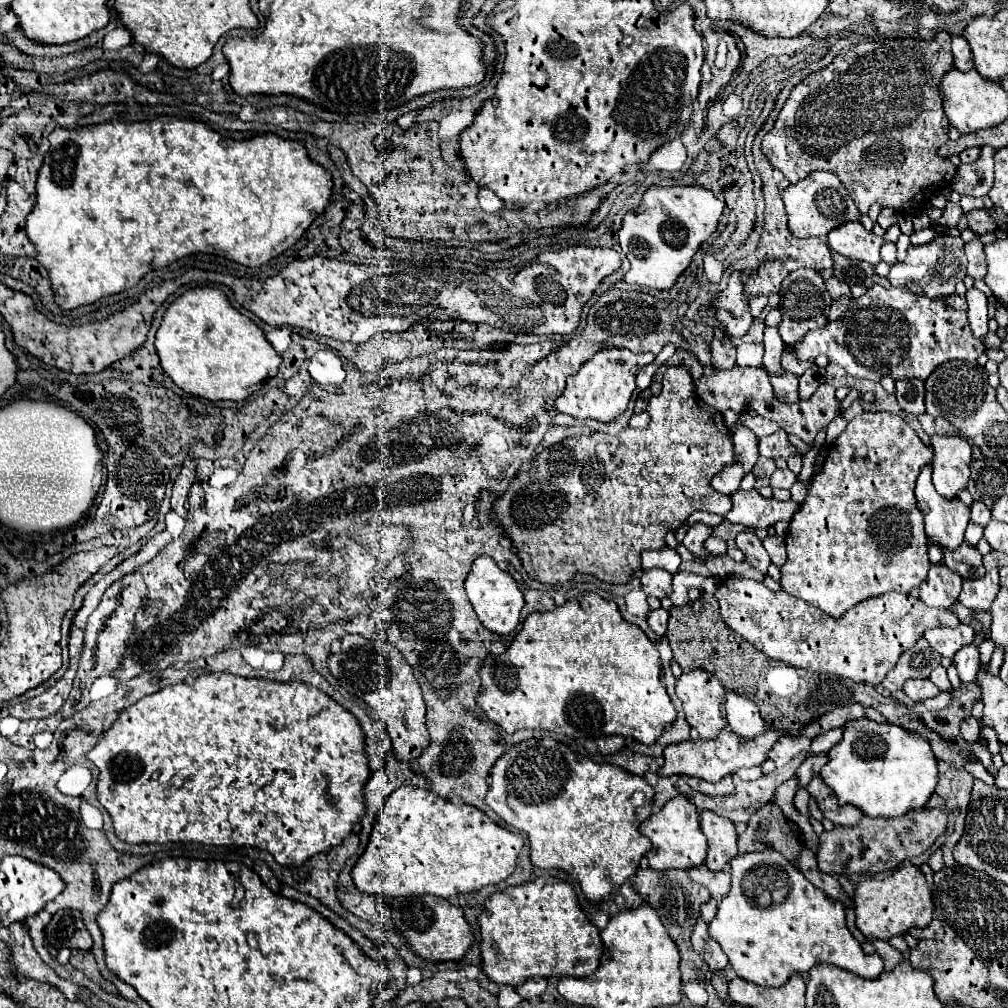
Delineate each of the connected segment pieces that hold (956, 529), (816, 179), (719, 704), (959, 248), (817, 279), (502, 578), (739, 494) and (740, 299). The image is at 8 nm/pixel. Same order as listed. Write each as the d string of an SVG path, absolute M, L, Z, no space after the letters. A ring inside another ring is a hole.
M931 466L921 468L915 486L917 508L925 516L925 534L933 544L957 548L965 538L969 522L969 508L957 498L943 498L935 492L931 482Z
M811 172L801 182L787 186L781 192L781 198L787 210L789 230L799 238L827 236L837 226L849 220L859 220L859 210L855 208L851 196L845 192L843 184L833 174L827 174L827 172Z
M703 668L683 672L675 690L683 702L685 720L697 730L699 738L715 738L727 726L723 712L725 688L711 672Z
M937 236L935 240L919 246L909 246L907 258L903 262L893 264L891 270L891 284L913 288L915 292L929 296L929 298L941 298L955 292L955 284L963 280L967 274L967 258L963 254L963 240L951 238L951 236Z
M799 268L799 270L791 272L791 276L787 276L783 280L779 296L781 296L779 310L783 314L783 322L779 324L779 334L781 334L785 344L795 344L809 330L823 328L827 324L827 316L829 316L829 308L831 308L831 296L825 290L825 284L823 284L823 278L819 272L809 270L809 268Z
M479 556L471 564L471 570L465 578L465 590L473 604L475 614L479 616L479 620L483 622L485 628L489 628L495 634L503 634L503 636L507 636L515 630L521 608L525 606L525 600L523 600L521 590L517 588L517 582L511 578L511 574L501 570L491 556Z
M737 490L731 494L733 508L723 516L733 524L743 524L747 528L769 528L779 520L791 520L797 504L779 502L775 498L763 498L757 490Z
M733 272L729 276L727 288L717 292L717 296L711 300L711 308L721 324L721 330L731 338L743 336L753 324L749 300L745 298L745 286L749 278L749 274Z

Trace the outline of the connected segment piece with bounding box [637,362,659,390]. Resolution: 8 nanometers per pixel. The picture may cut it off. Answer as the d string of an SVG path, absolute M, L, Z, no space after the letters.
M651 362L651 364L647 364L647 366L643 366L641 370L639 370L639 374L637 374L637 388L639 390L647 390L649 388L649 384L651 384L651 376L653 376L653 372L657 370L657 362Z

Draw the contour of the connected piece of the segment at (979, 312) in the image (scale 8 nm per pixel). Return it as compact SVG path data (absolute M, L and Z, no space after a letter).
M975 288L965 292L967 298L967 314L971 322L973 334L987 334L987 296Z

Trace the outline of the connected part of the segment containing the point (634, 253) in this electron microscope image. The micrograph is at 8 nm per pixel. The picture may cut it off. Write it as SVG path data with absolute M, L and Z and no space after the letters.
M699 184L693 186L649 186L643 194L643 204L623 216L623 226L617 232L619 244L631 264L625 274L627 284L649 286L657 290L671 288L677 276L691 264L693 254L717 228L723 214L723 204L715 194Z

